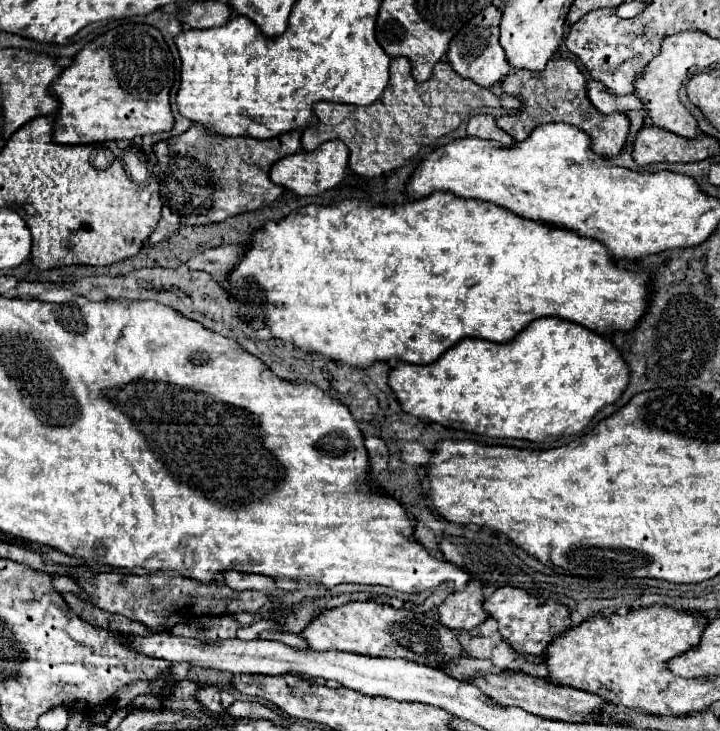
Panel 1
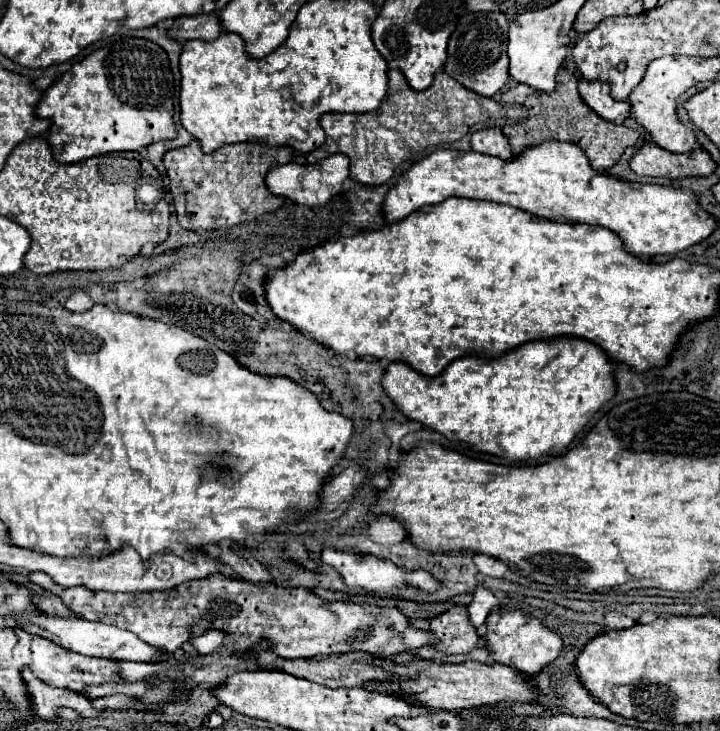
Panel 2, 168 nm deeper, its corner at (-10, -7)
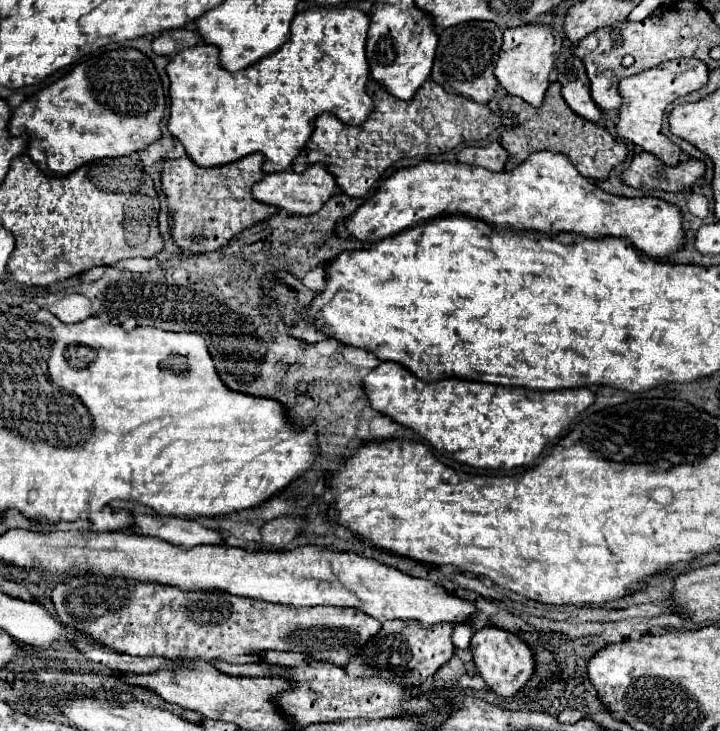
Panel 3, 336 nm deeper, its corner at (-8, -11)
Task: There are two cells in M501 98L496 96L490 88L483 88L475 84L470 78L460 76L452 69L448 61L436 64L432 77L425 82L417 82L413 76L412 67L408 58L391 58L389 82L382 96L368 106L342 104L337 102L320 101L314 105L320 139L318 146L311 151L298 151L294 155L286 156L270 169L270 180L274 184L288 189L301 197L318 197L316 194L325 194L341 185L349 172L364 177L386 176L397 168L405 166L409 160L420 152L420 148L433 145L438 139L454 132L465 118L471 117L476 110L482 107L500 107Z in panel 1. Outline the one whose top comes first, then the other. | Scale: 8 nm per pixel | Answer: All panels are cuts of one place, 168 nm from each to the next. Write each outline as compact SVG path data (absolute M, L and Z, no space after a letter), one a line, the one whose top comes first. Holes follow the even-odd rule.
M391 58L389 82L382 96L368 106L342 104L337 102L320 101L314 105L320 139L324 143L328 140L341 140L349 151L349 171L364 177L386 176L397 168L405 166L409 160L420 152L420 148L433 145L438 139L454 132L465 118L471 117L476 110L482 107L500 107L501 98L496 96L490 88L483 88L475 84L470 78L460 76L452 69L448 61L436 64L432 77L425 82L417 82L413 76L412 67L408 58Z
M328 140L318 144L320 148L312 147L311 151L298 151L294 155L286 156L278 163L274 163L270 169L270 180L274 184L288 189L301 197L318 197L316 194L324 192L325 194L341 185L349 171L349 151L346 144L341 140Z

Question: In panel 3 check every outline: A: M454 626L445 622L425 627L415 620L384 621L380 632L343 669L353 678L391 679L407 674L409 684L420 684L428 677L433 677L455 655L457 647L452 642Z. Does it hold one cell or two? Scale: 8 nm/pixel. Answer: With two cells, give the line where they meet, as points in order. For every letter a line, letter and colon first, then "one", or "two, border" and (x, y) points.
A: one

